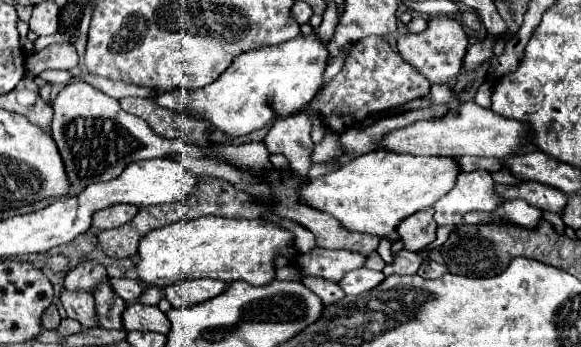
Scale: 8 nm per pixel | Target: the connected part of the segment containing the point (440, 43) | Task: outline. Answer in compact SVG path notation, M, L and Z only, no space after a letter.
M447 16L433 18L429 22L429 28L421 34L403 34L397 40L399 56L407 64L417 68L417 72L421 72L431 84L447 84L455 80L455 76L461 70L465 50L467 50L467 34L461 30L461 24L457 20Z

